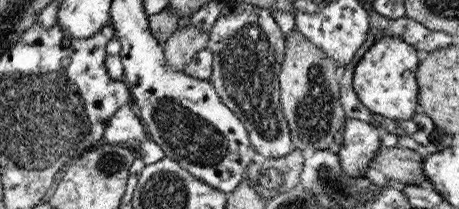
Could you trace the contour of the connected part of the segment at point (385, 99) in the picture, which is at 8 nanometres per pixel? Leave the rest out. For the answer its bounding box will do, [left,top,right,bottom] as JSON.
[352,38,422,120]

